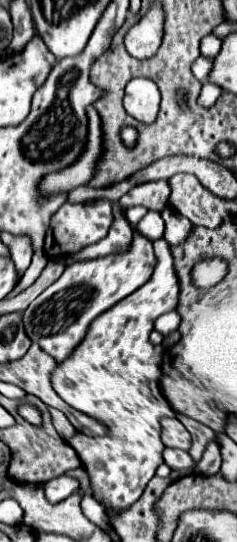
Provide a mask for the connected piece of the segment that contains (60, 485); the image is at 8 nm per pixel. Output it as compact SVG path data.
M64 474L64 476L58 476L58 478L54 478L54 480L50 480L50 482L44 484L46 498L48 498L52 504L68 498L76 488L78 488L78 480L76 480L76 478L70 478L70 476L66 476L66 474Z

